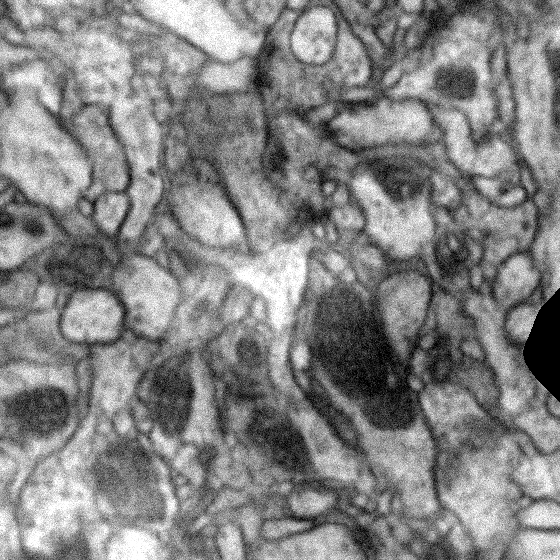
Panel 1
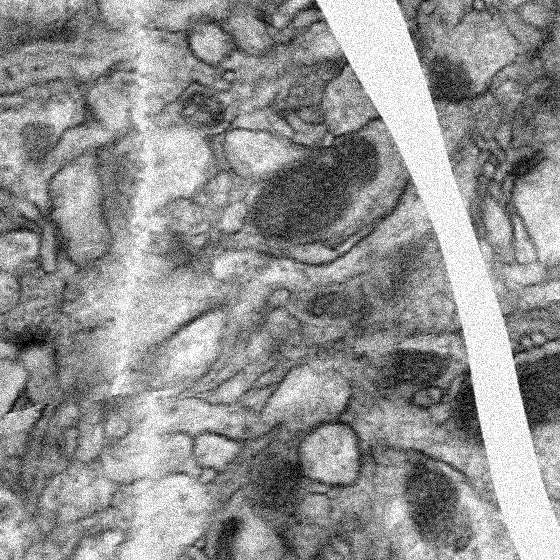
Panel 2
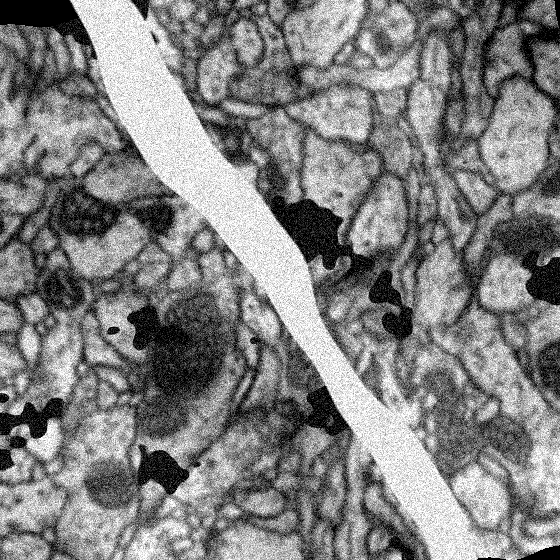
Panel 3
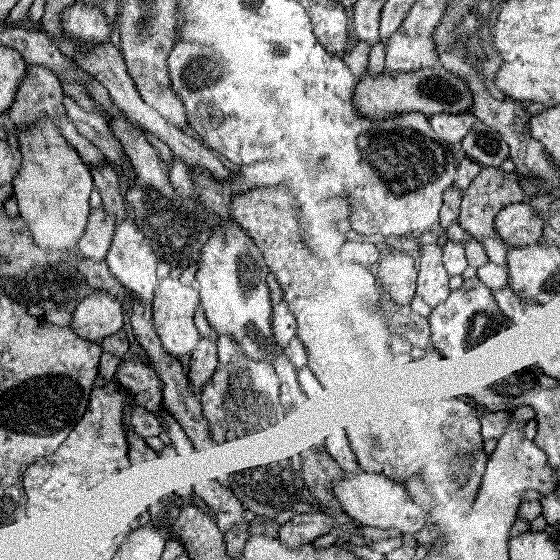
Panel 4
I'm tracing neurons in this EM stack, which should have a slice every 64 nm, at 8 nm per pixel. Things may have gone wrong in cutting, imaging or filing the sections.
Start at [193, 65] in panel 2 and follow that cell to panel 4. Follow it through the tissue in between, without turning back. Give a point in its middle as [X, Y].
[455, 253]

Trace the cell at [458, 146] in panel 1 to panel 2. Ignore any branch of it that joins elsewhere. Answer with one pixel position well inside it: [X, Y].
[74, 141]

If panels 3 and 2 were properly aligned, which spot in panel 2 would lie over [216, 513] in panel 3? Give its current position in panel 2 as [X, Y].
[496, 179]

